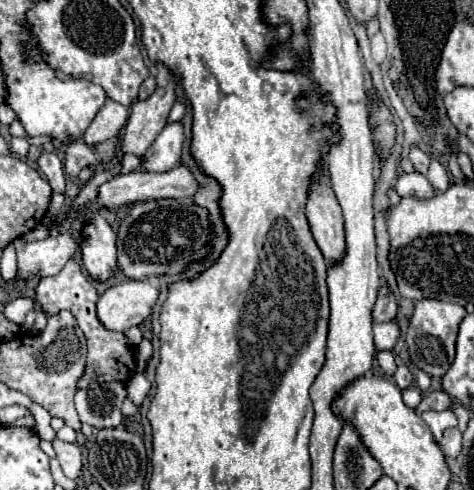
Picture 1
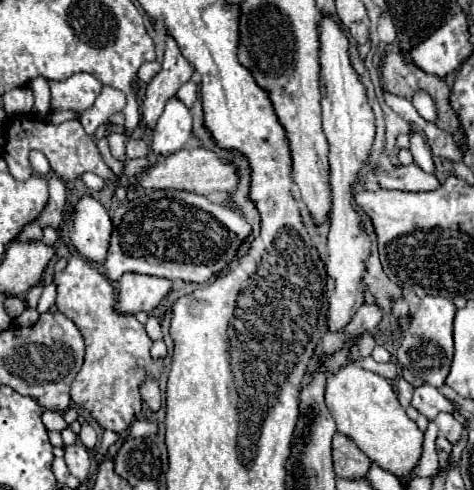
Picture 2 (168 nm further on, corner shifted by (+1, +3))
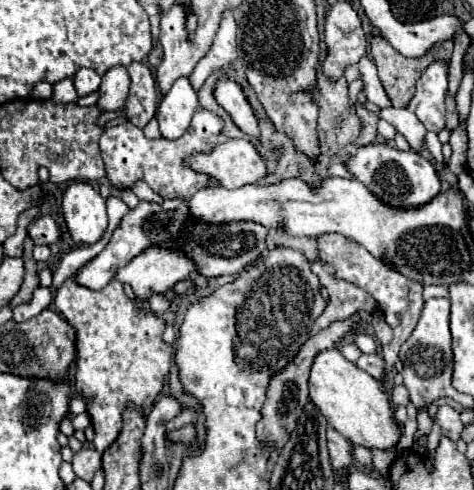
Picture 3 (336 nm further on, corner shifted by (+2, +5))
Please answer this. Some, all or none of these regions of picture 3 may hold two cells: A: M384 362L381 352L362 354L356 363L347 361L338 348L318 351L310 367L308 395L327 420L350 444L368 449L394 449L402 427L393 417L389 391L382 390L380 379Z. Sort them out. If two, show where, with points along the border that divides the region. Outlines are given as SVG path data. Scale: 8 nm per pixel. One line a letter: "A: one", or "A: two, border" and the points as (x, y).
A: two, border (354, 364), (367, 372), (379, 380)

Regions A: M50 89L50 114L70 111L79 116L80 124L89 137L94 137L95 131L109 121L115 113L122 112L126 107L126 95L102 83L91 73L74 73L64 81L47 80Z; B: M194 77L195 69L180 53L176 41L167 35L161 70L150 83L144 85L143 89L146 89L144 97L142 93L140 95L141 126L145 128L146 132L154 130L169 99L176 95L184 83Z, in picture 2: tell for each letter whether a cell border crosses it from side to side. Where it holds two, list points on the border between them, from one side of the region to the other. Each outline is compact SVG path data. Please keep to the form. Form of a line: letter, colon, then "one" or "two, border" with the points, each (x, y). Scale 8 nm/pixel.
A: two, border (103, 86), (94, 102), (79, 116)
B: one

